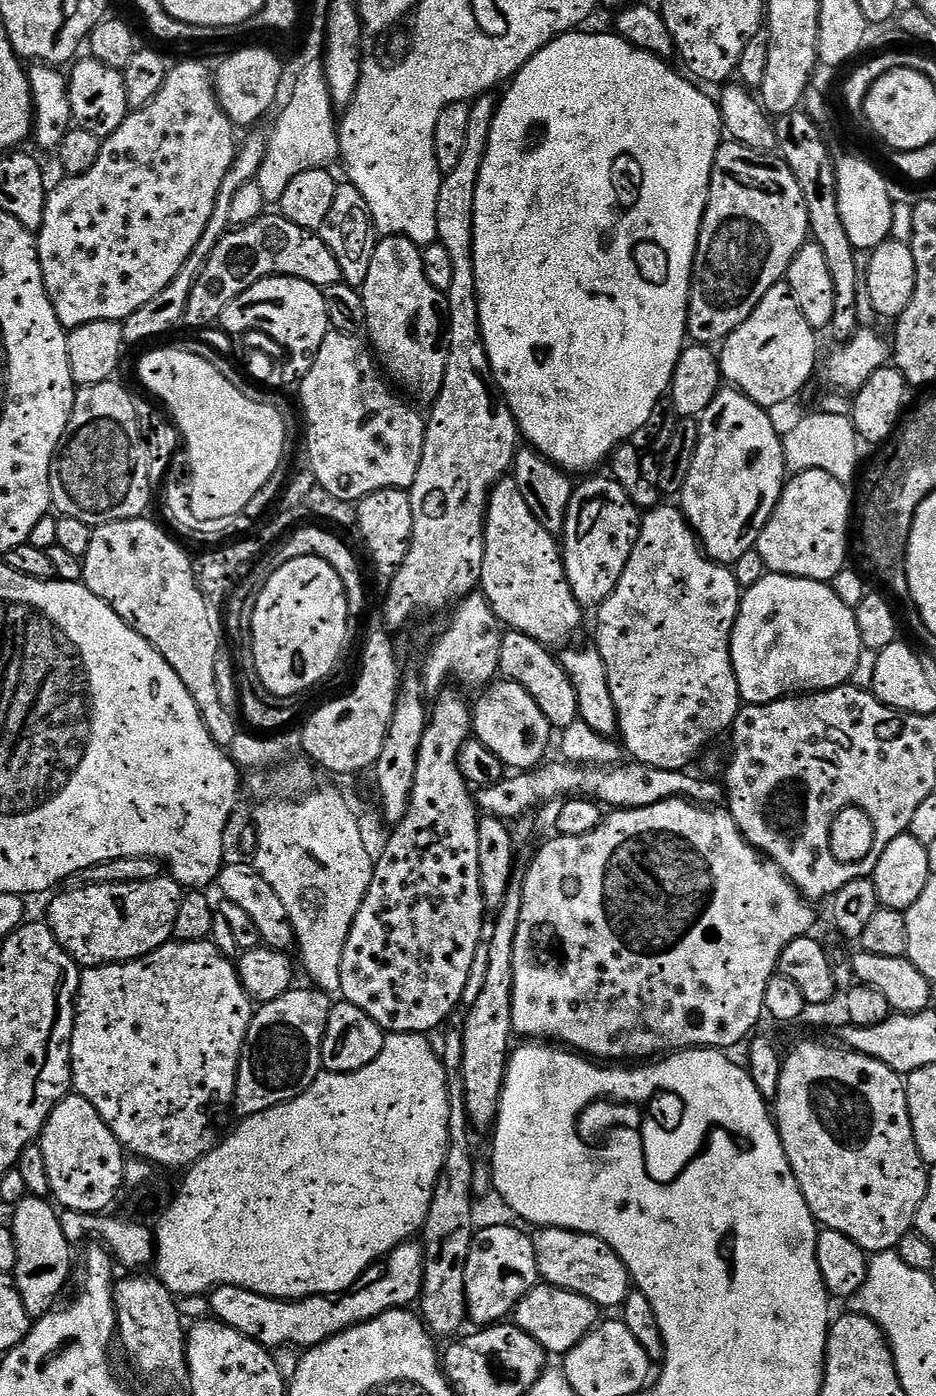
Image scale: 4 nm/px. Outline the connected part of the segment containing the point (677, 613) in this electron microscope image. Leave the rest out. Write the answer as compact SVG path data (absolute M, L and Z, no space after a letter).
M657 506L647 509L640 521L640 533L634 542L634 550L630 554L630 562L626 562L626 570L622 570L622 578L618 578L618 586L599 605L596 616L596 640L594 646L602 654L602 662L606 662L606 678L610 682L610 698L614 698L614 706L618 710L618 736L622 741L622 748L628 752L633 761L646 766L654 766L662 770L675 772L687 769L692 759L699 757L709 747L707 745L715 736L720 736L729 731L736 715L740 713L742 701L738 682L732 665L732 631L736 625L736 615L740 609L742 589L734 578L731 567L727 564L717 564L709 558L696 539L684 513L679 507L664 508Z

